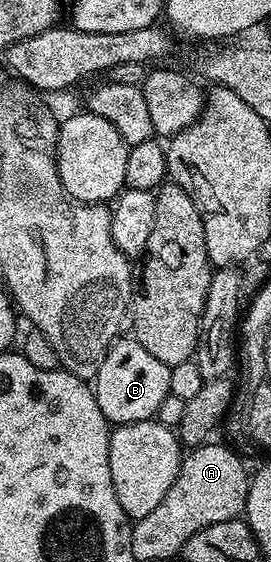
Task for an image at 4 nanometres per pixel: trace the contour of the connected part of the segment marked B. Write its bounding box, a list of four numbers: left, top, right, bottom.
[95,337,171,425]

